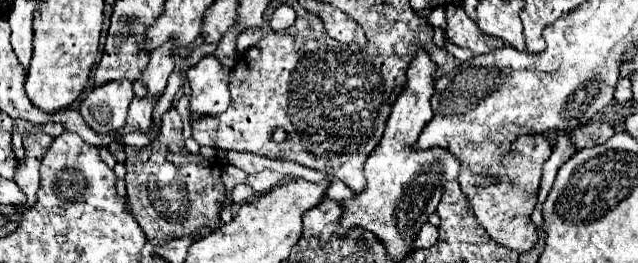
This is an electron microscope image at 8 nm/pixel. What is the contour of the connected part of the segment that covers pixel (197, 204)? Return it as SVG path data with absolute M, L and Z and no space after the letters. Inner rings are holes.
M170 108L162 116L160 136L144 146L126 146L126 198L132 206L132 214L144 230L148 242L164 246L174 238L188 236L204 226L212 230L220 226L220 200L224 198L222 168L214 166L200 154L190 154L184 148L182 118Z

